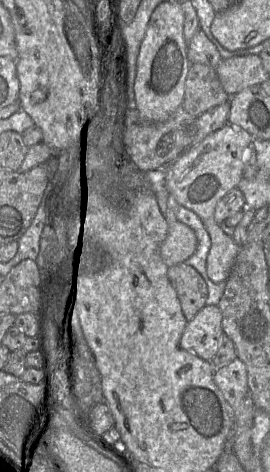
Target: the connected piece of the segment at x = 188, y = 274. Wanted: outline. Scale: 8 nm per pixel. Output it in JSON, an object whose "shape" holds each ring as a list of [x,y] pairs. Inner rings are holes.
{"shape":[[[184,262],[169,267],[167,275],[177,293],[186,320],[193,320],[207,305],[208,287],[205,280],[196,269]]]}

